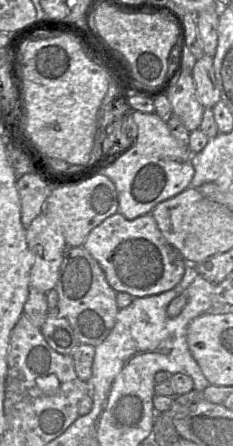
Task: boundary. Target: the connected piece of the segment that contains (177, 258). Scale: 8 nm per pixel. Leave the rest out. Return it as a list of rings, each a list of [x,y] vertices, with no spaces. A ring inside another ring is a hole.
[[[117,212],[89,233],[83,247],[99,263],[113,290],[128,293],[133,298],[173,289],[182,280],[188,263],[165,239],[150,213],[128,220]]]

